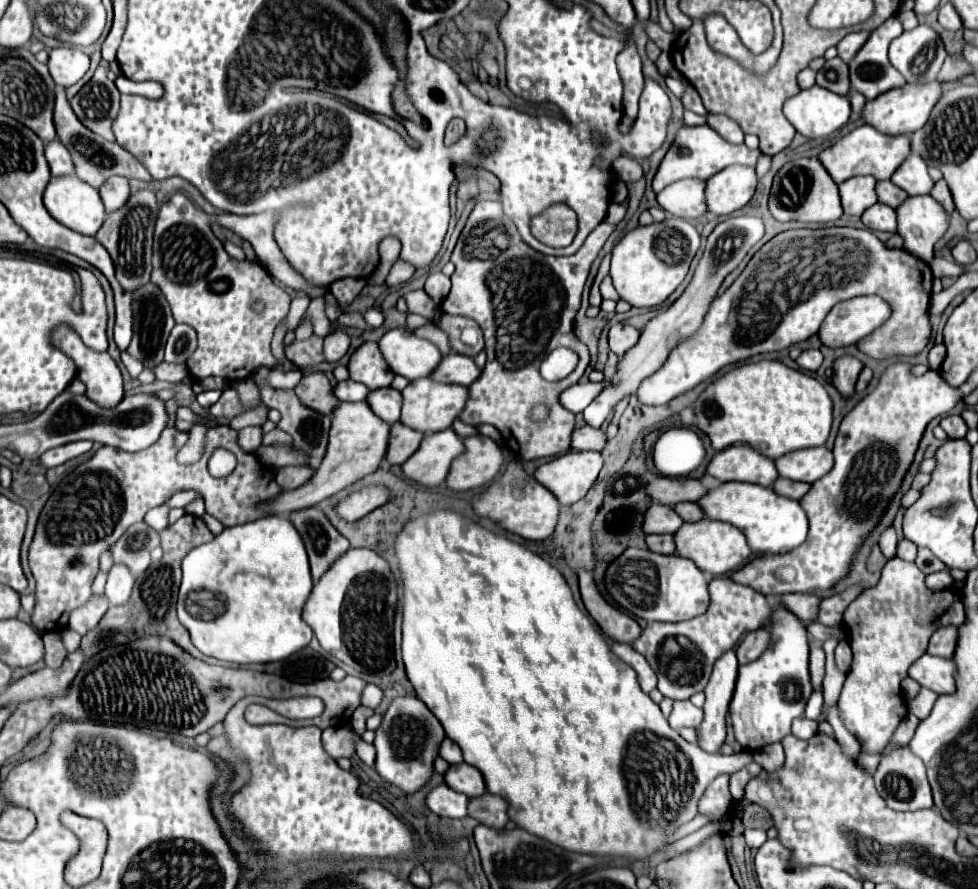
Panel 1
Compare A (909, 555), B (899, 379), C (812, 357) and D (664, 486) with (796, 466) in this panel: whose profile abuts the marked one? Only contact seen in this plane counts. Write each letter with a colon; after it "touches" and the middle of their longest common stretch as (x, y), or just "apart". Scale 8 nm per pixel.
A: apart
B: touches (829, 471)
C: apart
D: apart

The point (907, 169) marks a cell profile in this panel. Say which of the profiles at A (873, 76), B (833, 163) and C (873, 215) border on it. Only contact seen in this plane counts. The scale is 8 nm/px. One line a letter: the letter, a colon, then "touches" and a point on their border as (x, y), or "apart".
A: apart
B: touches (899, 165)
C: apart

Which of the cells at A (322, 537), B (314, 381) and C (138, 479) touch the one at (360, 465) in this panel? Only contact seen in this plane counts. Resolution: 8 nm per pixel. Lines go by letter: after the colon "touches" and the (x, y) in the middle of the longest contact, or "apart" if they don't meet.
A: touches (301, 510)
B: touches (335, 407)
C: touches (266, 500)

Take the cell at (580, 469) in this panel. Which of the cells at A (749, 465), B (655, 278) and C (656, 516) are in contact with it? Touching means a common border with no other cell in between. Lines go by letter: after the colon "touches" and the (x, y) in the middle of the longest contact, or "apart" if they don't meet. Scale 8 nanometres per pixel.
A: apart
B: apart
C: apart

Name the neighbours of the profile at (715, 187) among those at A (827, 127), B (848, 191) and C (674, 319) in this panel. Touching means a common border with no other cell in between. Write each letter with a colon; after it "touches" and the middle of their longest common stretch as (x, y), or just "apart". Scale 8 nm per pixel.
A: apart
B: apart
C: touches (729, 215)

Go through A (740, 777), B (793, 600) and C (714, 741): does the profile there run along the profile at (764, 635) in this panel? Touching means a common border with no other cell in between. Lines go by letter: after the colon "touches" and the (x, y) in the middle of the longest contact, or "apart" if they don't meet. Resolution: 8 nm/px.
A: apart
B: apart
C: touches (736, 656)

